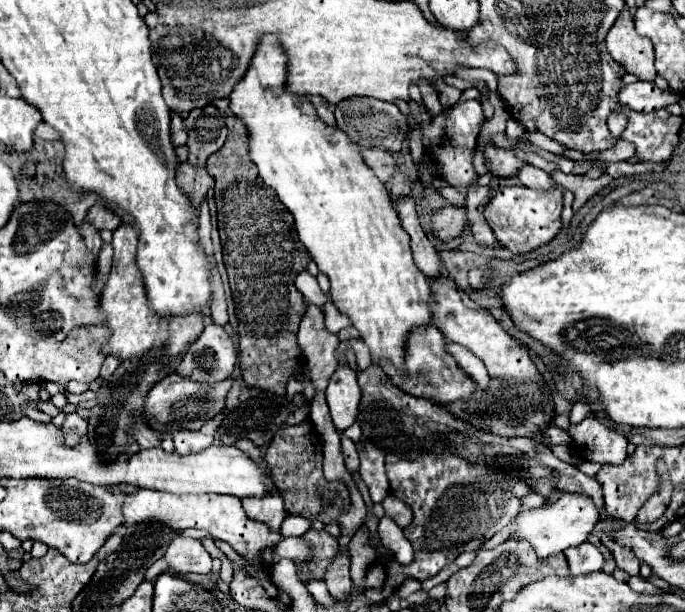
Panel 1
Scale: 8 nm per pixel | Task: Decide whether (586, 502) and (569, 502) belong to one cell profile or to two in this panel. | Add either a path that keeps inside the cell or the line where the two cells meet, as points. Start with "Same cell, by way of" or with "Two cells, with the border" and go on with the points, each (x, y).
Same cell, by way of (578, 501)

